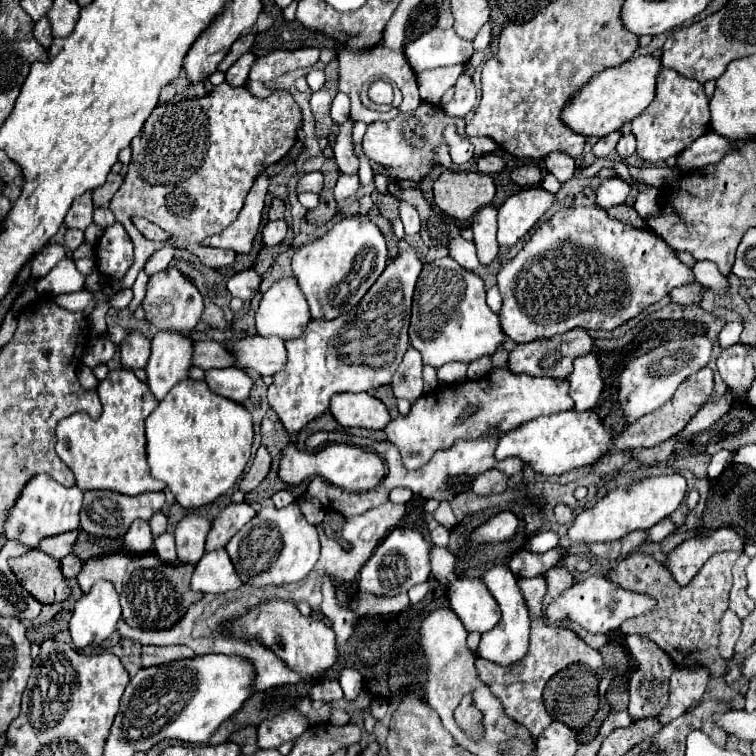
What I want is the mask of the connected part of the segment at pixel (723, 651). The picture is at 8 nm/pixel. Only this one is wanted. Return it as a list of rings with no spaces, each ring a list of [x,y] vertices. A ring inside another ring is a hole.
[[[727,610],[721,616],[721,624],[719,624],[719,642],[717,642],[717,650],[721,654],[721,658],[731,660],[733,658],[733,646],[737,642],[737,636],[741,632],[741,620]]]

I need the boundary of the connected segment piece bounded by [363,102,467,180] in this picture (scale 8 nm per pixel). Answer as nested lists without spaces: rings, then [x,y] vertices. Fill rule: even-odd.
[[[423,102],[417,110],[413,112],[405,112],[399,114],[395,120],[391,122],[373,122],[367,126],[365,138],[363,138],[363,152],[365,156],[369,156],[371,160],[387,166],[391,170],[393,180],[423,180],[429,172],[429,168],[433,164],[443,164],[449,170],[455,170],[447,148],[441,142],[441,132],[445,130],[445,126],[455,124],[457,132],[465,138],[465,122],[461,118],[451,118],[447,114],[443,114],[437,106]],[[441,152],[441,160],[437,160],[437,154]]]

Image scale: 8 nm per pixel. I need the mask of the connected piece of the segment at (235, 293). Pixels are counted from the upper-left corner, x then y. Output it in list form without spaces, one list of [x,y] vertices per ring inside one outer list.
[[[243,270],[227,282],[227,290],[231,292],[231,296],[241,298],[243,302],[253,300],[259,294],[259,286],[261,286],[261,276],[255,270]]]

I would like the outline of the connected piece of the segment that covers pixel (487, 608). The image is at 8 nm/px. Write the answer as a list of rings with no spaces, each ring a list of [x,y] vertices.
[[[479,576],[457,578],[449,586],[449,598],[455,614],[461,616],[461,622],[469,632],[487,632],[501,618],[497,600]]]

